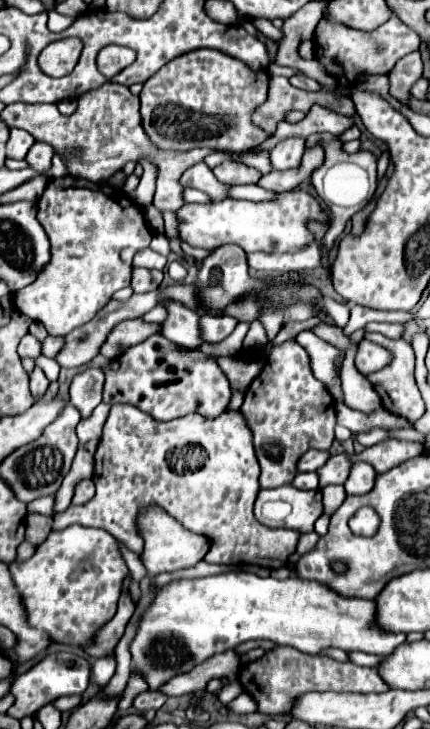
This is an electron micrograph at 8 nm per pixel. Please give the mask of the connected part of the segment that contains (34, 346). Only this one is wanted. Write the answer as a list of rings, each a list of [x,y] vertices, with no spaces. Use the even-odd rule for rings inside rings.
[[[28,333],[18,345],[18,355],[20,357],[38,357],[40,355],[40,341],[34,341],[34,337]]]

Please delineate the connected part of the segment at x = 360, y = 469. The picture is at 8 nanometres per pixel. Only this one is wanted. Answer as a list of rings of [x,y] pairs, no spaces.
[[[356,461],[350,467],[350,475],[344,483],[344,489],[348,495],[364,495],[374,487],[374,479],[376,479],[374,467],[366,465],[364,461]]]

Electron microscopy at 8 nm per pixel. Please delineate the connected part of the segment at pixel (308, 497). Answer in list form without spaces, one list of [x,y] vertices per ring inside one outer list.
[[[292,485],[262,489],[254,515],[266,527],[288,527],[300,533],[314,531],[314,521],[322,515],[322,491],[300,491]]]

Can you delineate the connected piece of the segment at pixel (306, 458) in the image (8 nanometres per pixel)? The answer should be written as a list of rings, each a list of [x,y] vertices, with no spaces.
[[[310,449],[306,451],[300,459],[298,459],[298,471],[316,471],[318,467],[322,467],[328,459],[328,451],[318,451],[318,449]]]

